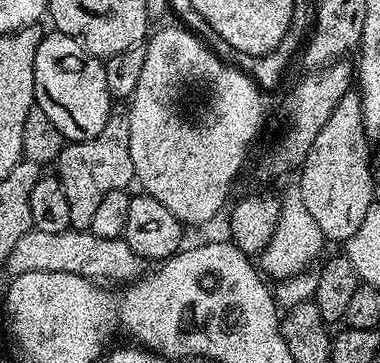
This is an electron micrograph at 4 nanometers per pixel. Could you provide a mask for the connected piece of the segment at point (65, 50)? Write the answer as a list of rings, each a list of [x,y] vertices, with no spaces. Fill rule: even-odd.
[[[59,32],[45,33],[34,54],[35,105],[50,116],[58,132],[68,142],[94,140],[106,128],[106,120],[114,112],[114,100],[106,88],[104,62],[87,54],[75,38]]]

